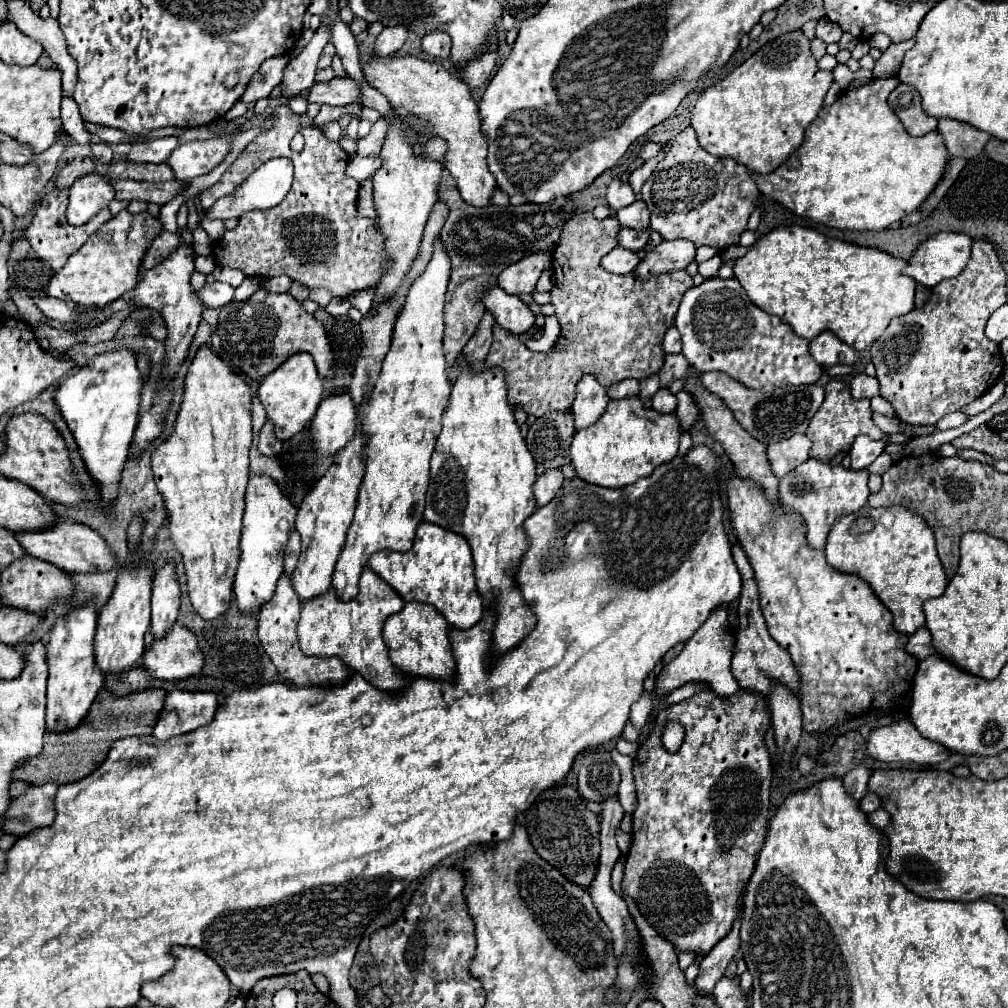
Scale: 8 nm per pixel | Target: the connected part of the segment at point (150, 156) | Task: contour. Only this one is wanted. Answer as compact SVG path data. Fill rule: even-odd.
M168 136L168 138L158 138L158 140L150 140L148 144L136 144L130 148L128 152L128 160L132 162L152 162L152 164L162 164L168 160L168 156L172 154L172 150L180 144L180 140L176 136Z

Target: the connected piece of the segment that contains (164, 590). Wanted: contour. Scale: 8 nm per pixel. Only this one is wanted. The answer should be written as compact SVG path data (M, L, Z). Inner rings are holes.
M172 564L156 572L152 584L152 636L160 640L176 624L180 608L180 588Z

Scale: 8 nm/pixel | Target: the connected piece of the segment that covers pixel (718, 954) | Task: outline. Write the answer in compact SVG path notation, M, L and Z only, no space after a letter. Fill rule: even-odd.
M736 918L730 934L724 940L720 940L704 958L700 958L700 972L698 972L698 978L694 980L694 988L702 996L712 994L716 982L724 976L728 962L738 954L738 948L740 948L738 930L740 930L740 918Z

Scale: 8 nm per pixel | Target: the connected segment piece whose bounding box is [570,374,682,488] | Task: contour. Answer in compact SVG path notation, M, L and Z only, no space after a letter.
M656 374L642 380L638 396L610 400L606 412L592 426L574 434L570 444L570 458L578 478L604 488L624 488L634 484L638 478L652 474L660 462L670 462L676 456L682 434L676 412L664 414L646 408L646 402L652 400L658 388L660 380Z

